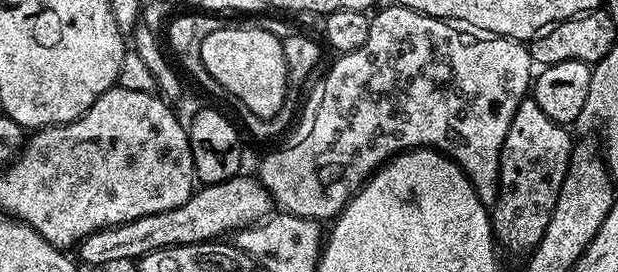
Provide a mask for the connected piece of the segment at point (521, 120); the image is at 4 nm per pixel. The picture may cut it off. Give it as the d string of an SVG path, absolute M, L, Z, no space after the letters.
M525 99L517 107L499 156L499 198L490 210L495 240L504 250L530 254L538 247L541 235L545 235L571 158L573 140L567 133L570 132L564 126L537 107L534 99Z

